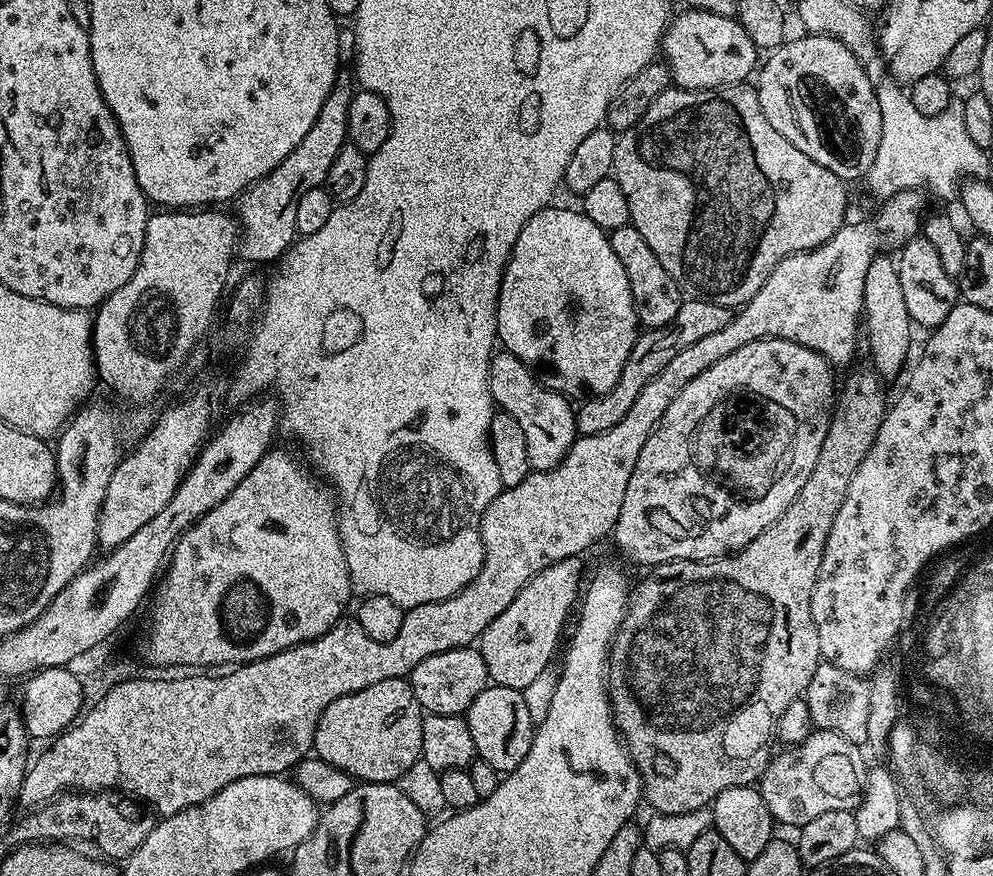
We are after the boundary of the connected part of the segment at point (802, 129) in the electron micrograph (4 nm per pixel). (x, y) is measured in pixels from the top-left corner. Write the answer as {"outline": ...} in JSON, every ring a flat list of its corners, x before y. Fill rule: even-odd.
{"outline":[[803,35,797,40,789,39,781,44,769,55,772,57,765,64,763,61,759,65,760,81,755,81,754,87,758,94,758,102,762,106,762,114,766,114,766,122,770,122,770,126,774,126,774,130,778,130,778,134,782,134,782,138,786,138,786,142,794,142,794,146,798,146,798,150,802,150,802,154,806,154,806,158,814,158,814,162,818,162,818,166,826,166,826,170,830,170,840,180,851,182,851,180,858,179,859,176,860,179,867,177,870,166,874,162,874,154,878,154,878,142,882,138,882,110,878,106,876,87,870,82,866,70,858,62,856,55,841,40,836,40,833,36]]}

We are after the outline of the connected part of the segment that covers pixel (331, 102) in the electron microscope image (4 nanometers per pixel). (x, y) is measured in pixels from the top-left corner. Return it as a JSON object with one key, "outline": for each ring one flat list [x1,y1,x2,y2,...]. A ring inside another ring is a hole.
{"outline":[[351,87,333,88,322,110,318,110,318,118,314,126,310,126,306,138,302,138,302,142,298,142,298,146,290,150,287,158,274,166,268,176,263,176,240,193,234,212,242,229,242,256,244,252,246,259,253,260,256,264,271,265,279,261,292,241,297,239,294,218,298,215,298,202,302,194,324,184,326,174,330,174,330,165,334,163,334,158,338,158,338,150,349,143,348,107,352,101,352,93]]}

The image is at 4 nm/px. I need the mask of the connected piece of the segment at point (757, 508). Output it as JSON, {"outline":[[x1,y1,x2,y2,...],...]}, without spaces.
{"outline":[[768,338,746,342,686,382,646,438,638,466,630,474,614,529,621,554,647,566,668,560,714,560,740,552,766,526,778,522,806,486,820,457,838,399,838,380,836,384,832,372,833,365,813,348]]}

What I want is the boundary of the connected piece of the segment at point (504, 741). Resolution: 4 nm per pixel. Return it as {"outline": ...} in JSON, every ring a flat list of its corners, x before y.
{"outline":[[489,683,482,694,478,694,474,702,470,702,466,713,477,757,489,763,499,774,513,772,515,768,522,766,522,758,530,754,537,725,534,720,532,724,532,708,524,696,527,695,521,689]]}

